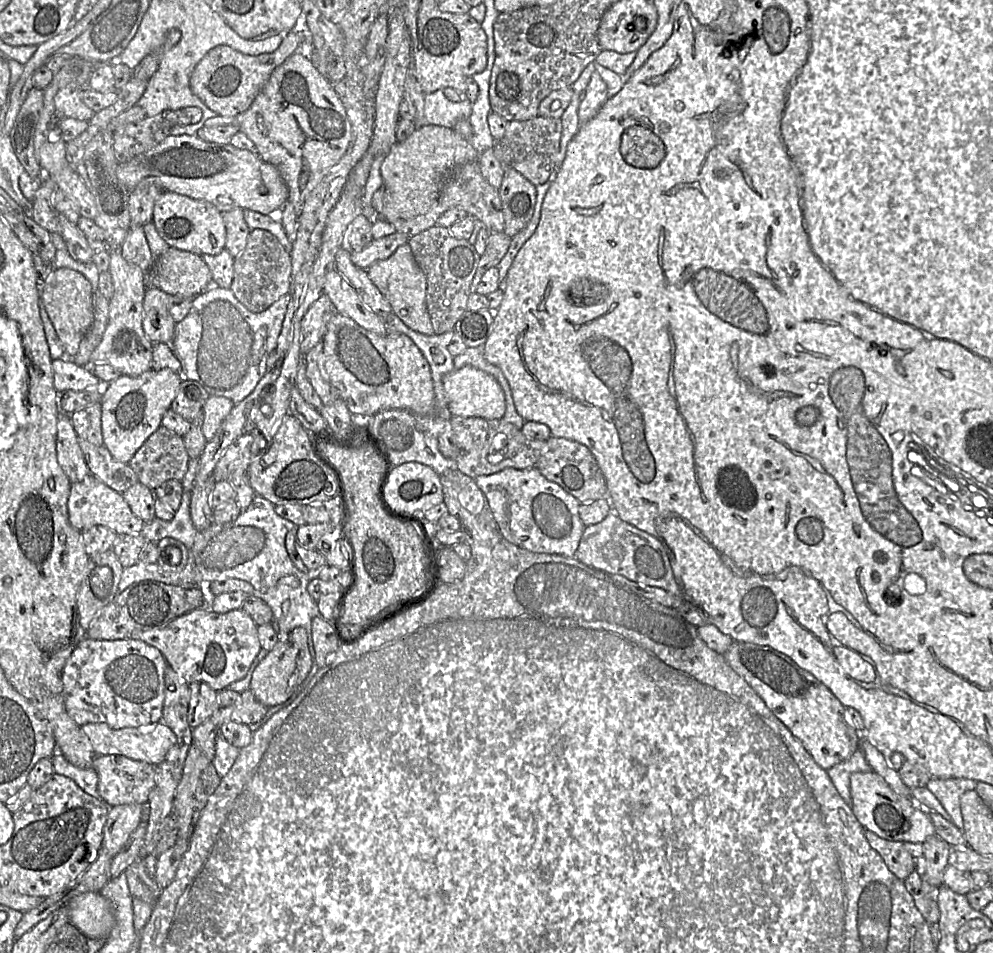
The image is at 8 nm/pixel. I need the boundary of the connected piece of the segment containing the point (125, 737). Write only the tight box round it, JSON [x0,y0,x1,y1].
[81,722,175,766]

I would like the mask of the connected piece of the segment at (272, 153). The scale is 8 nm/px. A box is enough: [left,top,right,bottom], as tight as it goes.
[203,53,352,243]

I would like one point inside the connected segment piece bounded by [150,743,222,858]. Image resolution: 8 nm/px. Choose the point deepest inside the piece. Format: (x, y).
(200, 779)

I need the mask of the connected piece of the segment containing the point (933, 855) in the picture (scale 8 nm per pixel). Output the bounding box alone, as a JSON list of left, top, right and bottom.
[916,835,952,888]

